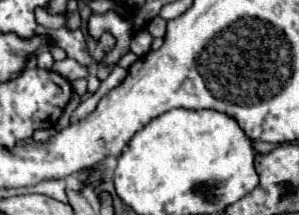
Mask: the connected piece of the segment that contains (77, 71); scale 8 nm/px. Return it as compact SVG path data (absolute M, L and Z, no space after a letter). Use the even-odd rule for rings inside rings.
M66 58L66 60L62 60L62 62L54 62L52 70L58 72L60 76L64 76L64 78L70 80L70 82L88 76L88 66L80 66L80 64L74 62L72 58Z

